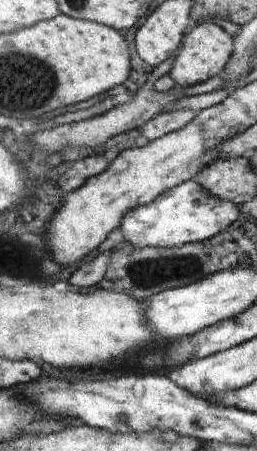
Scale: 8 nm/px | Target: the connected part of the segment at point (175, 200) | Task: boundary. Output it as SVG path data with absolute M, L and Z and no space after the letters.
M193 179L185 181L172 192L163 193L147 206L135 206L125 213L120 230L128 244L135 248L175 247L213 238L239 220L238 206L229 200L219 200L201 188Z

